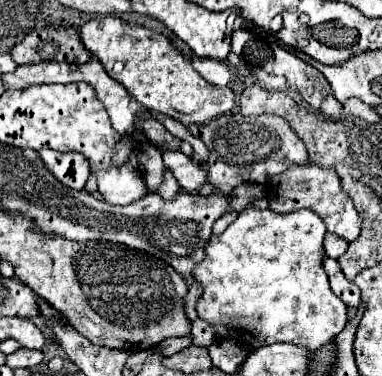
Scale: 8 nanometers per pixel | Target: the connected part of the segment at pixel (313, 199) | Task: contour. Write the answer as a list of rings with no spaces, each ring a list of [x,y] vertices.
[[[315,163],[289,165],[287,171],[271,177],[271,181],[267,185],[267,199],[269,199],[269,209],[275,213],[293,213],[299,209],[315,211],[327,225],[327,231],[331,231],[347,241],[353,241],[361,231],[363,219],[357,213],[349,193],[343,189],[341,179],[333,167],[323,169]]]

